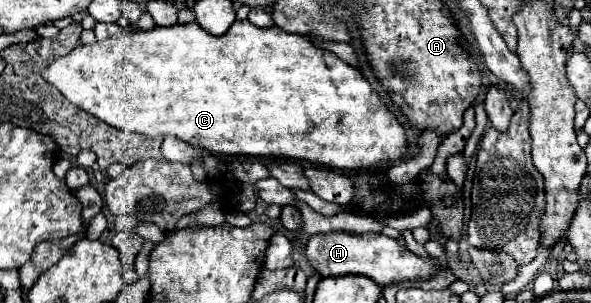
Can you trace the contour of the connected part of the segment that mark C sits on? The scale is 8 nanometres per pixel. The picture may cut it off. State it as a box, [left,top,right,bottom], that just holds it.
[43,20,409,170]

